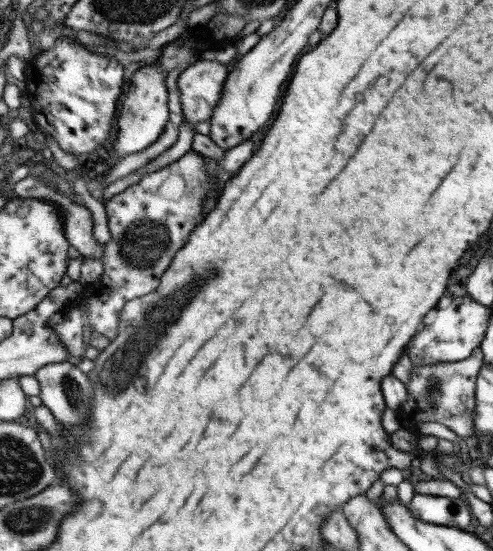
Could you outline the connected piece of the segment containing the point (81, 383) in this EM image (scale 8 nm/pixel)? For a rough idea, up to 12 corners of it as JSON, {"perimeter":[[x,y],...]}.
{"perimeter":[[72,362],[35,374],[41,399],[65,429],[93,420],[92,375]]}

